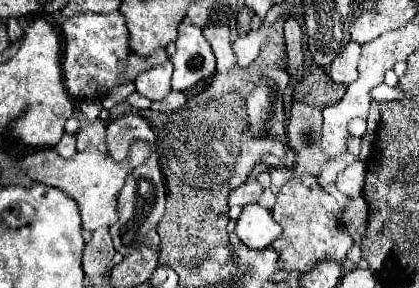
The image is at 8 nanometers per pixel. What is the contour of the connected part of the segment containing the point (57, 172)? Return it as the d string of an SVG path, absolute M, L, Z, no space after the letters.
M135 141L131 145L131 155L125 163L115 163L109 155L99 153L99 151L85 151L85 153L75 153L71 159L63 159L57 151L53 149L41 149L37 153L29 153L21 159L23 171L39 183L59 187L65 193L69 193L81 211L81 223L85 229L95 231L97 227L109 227L117 219L115 211L115 195L121 191L125 177L129 175L131 169L139 167L147 157L151 149L149 143L145 141Z

